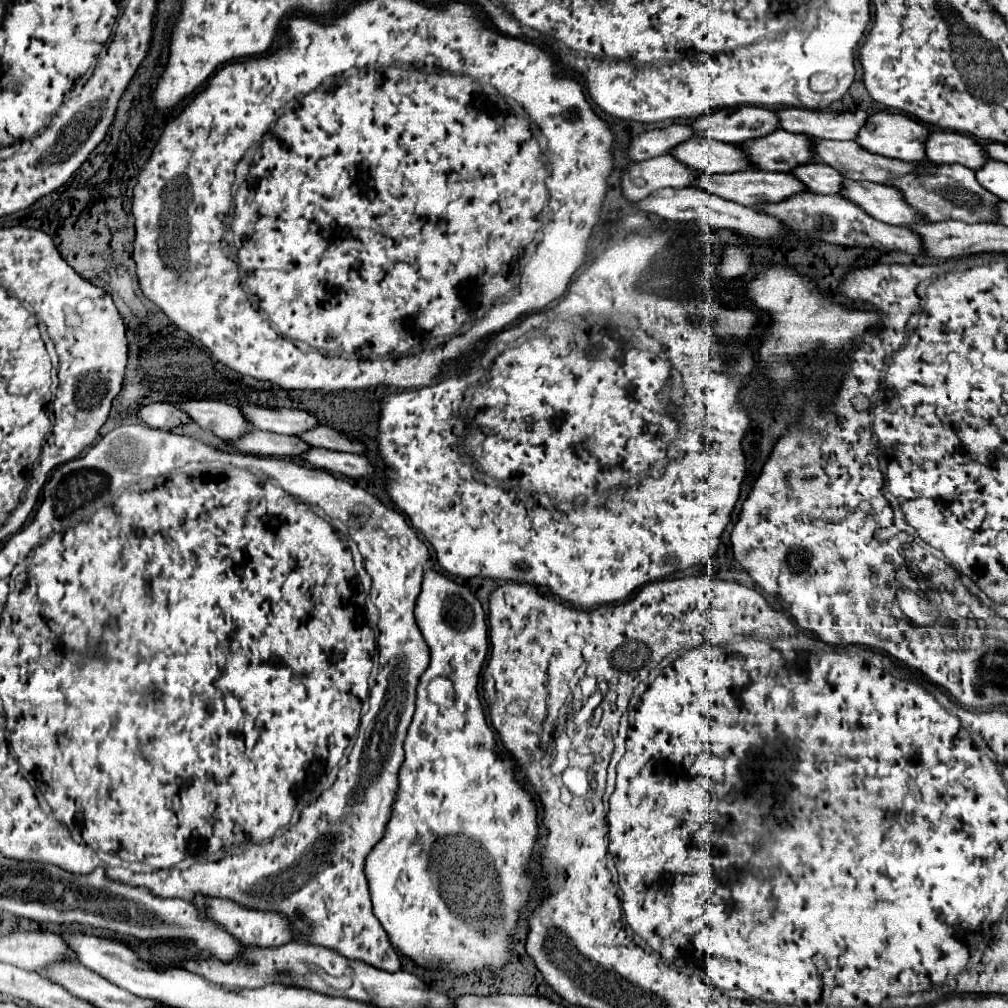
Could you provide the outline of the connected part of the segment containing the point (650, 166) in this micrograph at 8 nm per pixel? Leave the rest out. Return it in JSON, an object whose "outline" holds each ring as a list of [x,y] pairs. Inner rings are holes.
{"outline":[[[657,156],[645,162],[635,162],[623,174],[621,188],[629,200],[645,200],[659,188],[687,188],[691,186],[701,172],[687,168],[683,162],[675,160],[675,156]],[[647,190],[647,192],[641,192]]]}

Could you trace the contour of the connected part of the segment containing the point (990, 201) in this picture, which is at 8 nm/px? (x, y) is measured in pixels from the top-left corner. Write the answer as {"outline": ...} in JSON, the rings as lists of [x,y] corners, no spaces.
{"outline":[[[943,164],[943,168],[935,168],[935,172],[917,172],[915,176],[903,176],[903,180],[895,180],[895,188],[899,188],[905,200],[923,212],[929,220],[961,220],[967,224],[975,222],[995,222],[999,218],[999,198],[987,192],[975,178],[971,168],[963,168],[961,164]]]}

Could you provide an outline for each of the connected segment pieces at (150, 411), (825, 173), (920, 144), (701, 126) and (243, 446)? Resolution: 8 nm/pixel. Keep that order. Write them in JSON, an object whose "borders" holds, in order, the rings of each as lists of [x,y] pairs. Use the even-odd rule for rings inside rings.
{"borders":[[[[169,402],[143,406],[139,410],[139,420],[153,426],[153,428],[163,428],[163,430],[171,430],[179,424],[191,422],[191,418],[185,412],[181,412],[175,404],[169,404]]],[[[811,162],[795,168],[791,172],[795,178],[799,178],[807,188],[815,194],[837,194],[843,190],[845,178],[841,172],[835,172],[835,168],[821,164],[821,162]]],[[[877,112],[869,116],[867,124],[859,130],[857,142],[861,148],[867,148],[873,154],[889,156],[889,158],[899,158],[899,160],[911,160],[911,162],[921,162],[925,158],[925,142],[929,136],[929,128],[921,124],[915,118],[909,118],[905,114],[891,114],[891,112]]],[[[733,108],[711,112],[693,124],[701,136],[711,140],[741,144],[745,140],[763,138],[779,128],[775,110],[767,108]]],[[[253,430],[247,436],[243,436],[243,440],[233,442],[233,446],[247,454],[289,456],[289,458],[301,456],[303,452],[311,450],[311,446],[299,440],[299,436],[283,436],[283,434],[265,432],[265,430]]]]}

